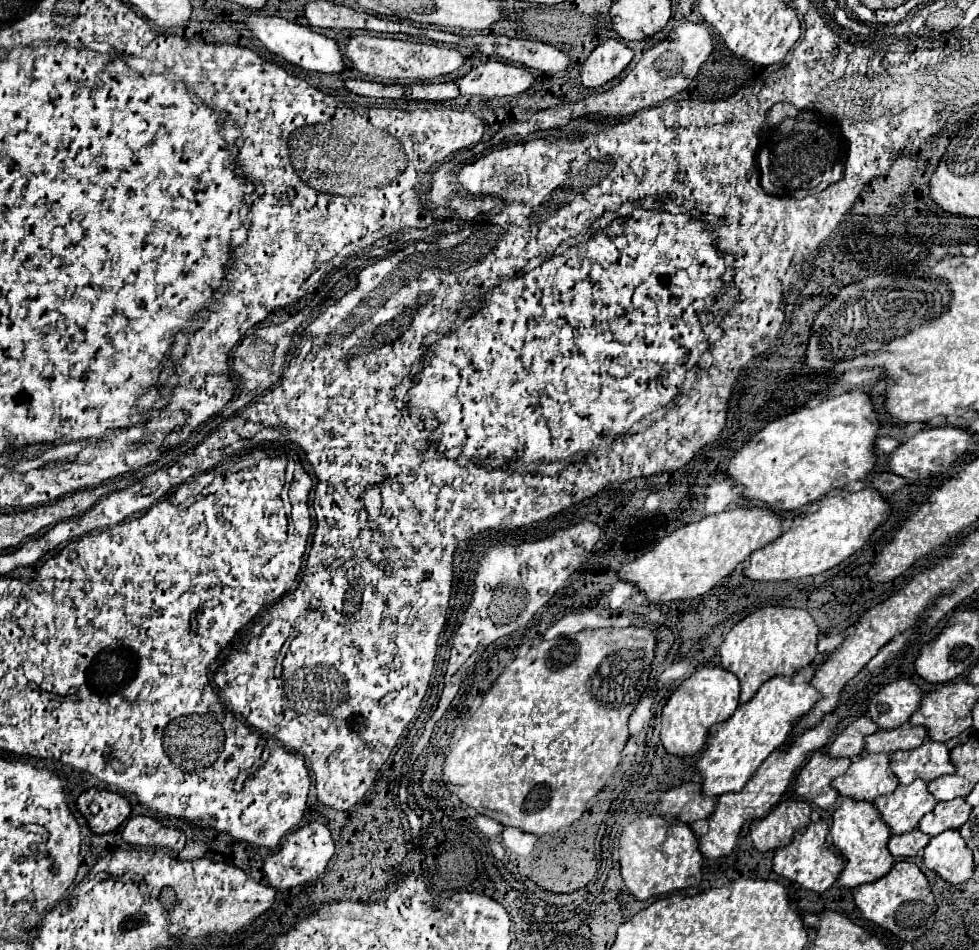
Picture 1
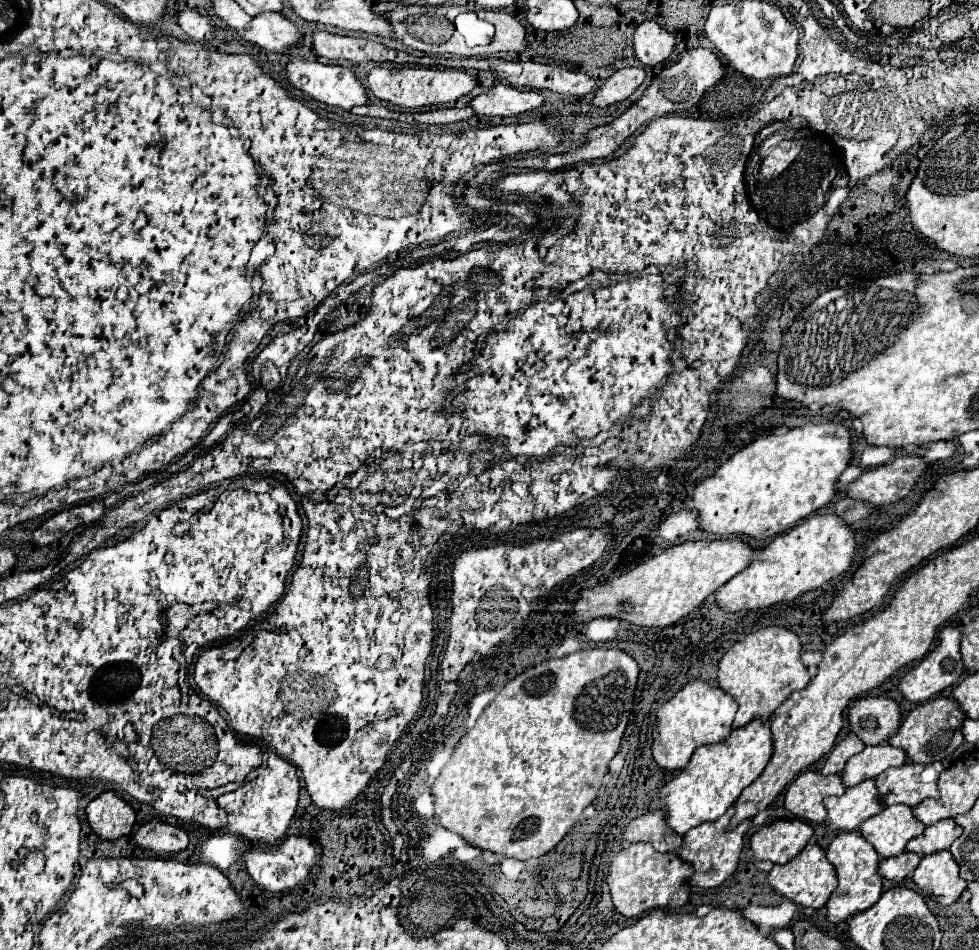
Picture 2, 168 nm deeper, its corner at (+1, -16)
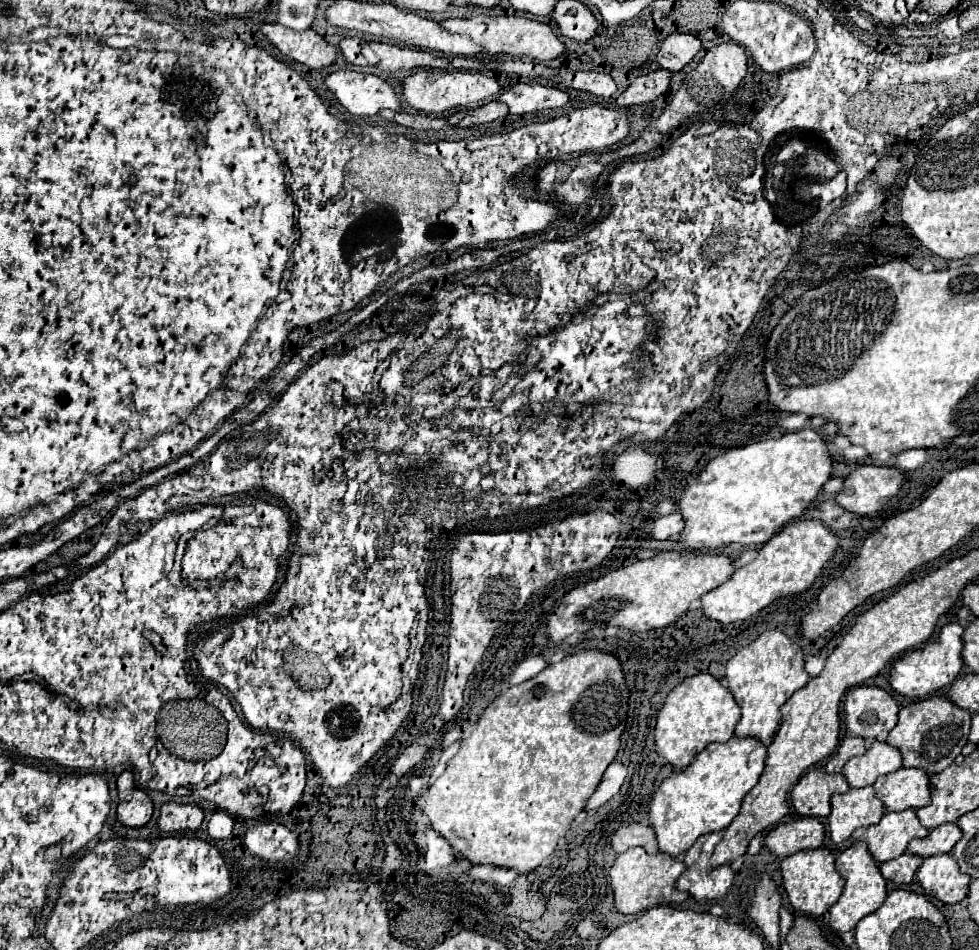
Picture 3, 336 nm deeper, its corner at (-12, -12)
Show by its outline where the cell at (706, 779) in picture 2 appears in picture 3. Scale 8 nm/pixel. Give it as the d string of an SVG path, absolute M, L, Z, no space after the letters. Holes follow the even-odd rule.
M734 736L724 744L714 742L714 744L706 746L686 770L668 776L654 792L650 808L648 808L648 822L656 834L658 850L668 856L680 856L696 842L698 836L728 828L730 822L740 812L742 798L746 796L748 790L752 790L756 786L756 782L764 770L764 758L766 758L766 746L762 742L758 742L756 738L736 738Z

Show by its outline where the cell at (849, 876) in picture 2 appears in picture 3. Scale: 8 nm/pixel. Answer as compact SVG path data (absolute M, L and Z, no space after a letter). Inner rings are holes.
M854 842L848 850L844 850L836 858L836 870L844 878L846 884L844 884L840 900L830 908L830 930L836 934L844 934L844 932L854 930L856 924L866 914L872 914L874 910L878 910L882 906L882 902L886 900L886 880L882 878L878 864L870 856L866 844L862 844L862 842Z

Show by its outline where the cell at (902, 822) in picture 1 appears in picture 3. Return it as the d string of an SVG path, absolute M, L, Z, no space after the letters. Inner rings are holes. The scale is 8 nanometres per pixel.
M904 810L904 812L886 812L878 824L856 830L852 838L866 842L872 858L878 864L882 864L904 854L912 838L924 838L928 836L928 832L930 830L926 830L918 822L914 810Z

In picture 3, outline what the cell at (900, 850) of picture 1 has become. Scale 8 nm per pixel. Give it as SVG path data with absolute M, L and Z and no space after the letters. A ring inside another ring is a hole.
M904 852L902 856L880 864L880 874L886 880L894 882L894 884L908 884L914 878L914 874L916 874L916 870L918 870L920 864L922 864L920 856Z

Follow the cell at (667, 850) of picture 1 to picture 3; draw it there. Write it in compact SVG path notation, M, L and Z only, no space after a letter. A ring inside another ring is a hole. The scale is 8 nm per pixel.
M630 848L628 852L620 854L610 868L610 886L614 890L614 906L620 914L640 914L652 906L660 904L680 904L688 898L686 892L678 892L674 888L678 876L686 870L686 864L672 856L646 854L642 848Z

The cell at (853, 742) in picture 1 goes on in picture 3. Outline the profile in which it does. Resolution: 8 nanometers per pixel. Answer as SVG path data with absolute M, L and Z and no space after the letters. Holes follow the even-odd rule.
M852 734L844 736L844 740L838 744L836 752L828 758L828 762L826 762L826 772L828 772L828 774L840 772L842 766L844 766L850 758L854 758L854 756L858 756L858 754L862 754L862 752L866 752L866 740L862 740L862 738L858 738L858 736L852 736Z

